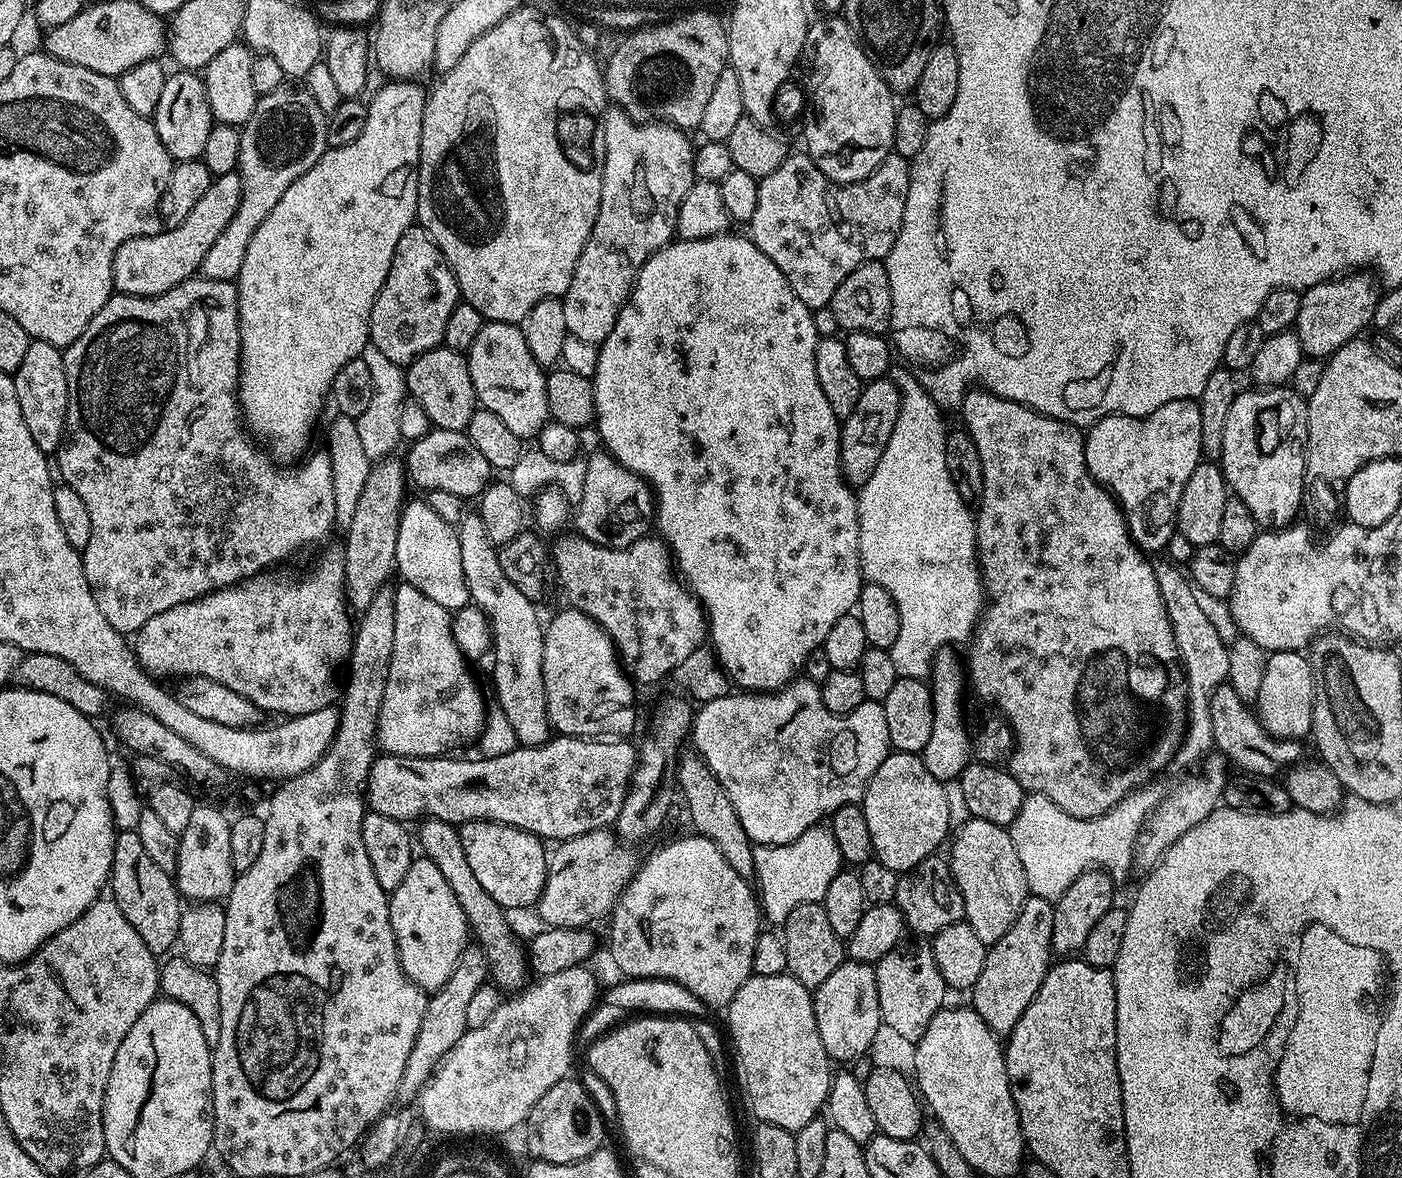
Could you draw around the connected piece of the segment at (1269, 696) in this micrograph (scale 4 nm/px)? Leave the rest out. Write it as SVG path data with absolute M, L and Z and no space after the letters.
M1275 651L1268 657L1262 690L1254 701L1254 712L1265 731L1281 740L1297 740L1312 731L1312 708L1316 705L1316 681L1307 655L1300 652Z

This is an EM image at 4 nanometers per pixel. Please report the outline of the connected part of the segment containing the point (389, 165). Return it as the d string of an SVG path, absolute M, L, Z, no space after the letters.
M416 82L385 85L368 104L362 138L350 142L350 146L329 148L311 170L288 187L278 206L258 226L242 262L238 277L240 410L247 427L261 441L269 440L284 456L303 450L312 423L332 391L334 374L346 362L357 359L369 343L376 296L386 282L396 247L416 220L416 177L426 92Z

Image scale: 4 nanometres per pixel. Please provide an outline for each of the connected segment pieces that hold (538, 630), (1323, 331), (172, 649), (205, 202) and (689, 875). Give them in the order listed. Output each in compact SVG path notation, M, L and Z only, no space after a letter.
M465 511L456 528L458 546L462 548L462 570L468 583L468 594L471 603L479 608L488 617L490 629L490 640L494 645L494 656L496 652L496 665L492 668L492 680L496 683L495 699L500 704L502 710L506 712L517 741L524 746L535 746L546 744L550 739L550 725L548 722L548 711L546 710L546 698L544 697L544 671L542 662L544 661L544 628L540 616L536 613L537 605L510 578L506 578L505 572L499 567L492 572L475 572L476 560L484 560L488 556L488 551L493 551L493 544L488 541L486 526L482 526L482 518L479 511Z
M1352 270L1347 274L1337 275L1331 280L1324 280L1313 288L1303 289L1300 297L1300 313L1294 325L1296 337L1302 342L1302 350L1308 358L1327 358L1339 350L1343 344L1357 339L1364 327L1372 324L1372 315L1376 303L1380 301L1381 293L1378 289L1378 280L1371 271Z
M320 556L316 560L316 565L312 568L312 573L305 580L300 580L297 584L279 584L272 580L266 584L256 585L255 581L245 581L231 588L223 588L218 592L212 592L209 596L204 596L200 600L192 600L188 604L179 604L146 622L140 627L139 632L134 636L134 651L136 659L140 661L140 667L153 677L176 676L175 678L187 678L189 676L205 676L214 682L222 682L222 686L230 686L238 694L245 696L248 701L256 705L257 708L268 712L281 712L279 715L284 718L310 714L314 710L322 710L333 703L332 699L337 699L338 684L336 688L336 671L341 671L342 665L347 661L349 652L352 649L353 629L348 628L349 605L346 603L344 594L344 557Z
M236 172L217 176L210 190L190 210L190 218L177 228L164 228L153 236L139 236L126 241L114 254L112 283L117 293L126 296L161 296L183 280L197 275L202 258L218 242L226 230L230 218L240 205L240 177Z
M691 835L680 836L654 849L632 873L632 879L610 913L610 947L615 961L628 978L672 980L709 1009L723 1009L731 1004L740 987L753 975L754 942L762 931L762 913L753 885L722 858L718 846L702 835Z

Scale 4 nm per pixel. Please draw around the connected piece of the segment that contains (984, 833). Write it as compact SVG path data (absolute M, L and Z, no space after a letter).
M971 818L955 829L951 837L952 853L946 856L952 881L962 894L964 920L982 938L985 946L991 946L1010 930L1014 918L1022 910L1030 893L1026 882L1026 870L1018 858L1018 850L1008 828L994 822Z

